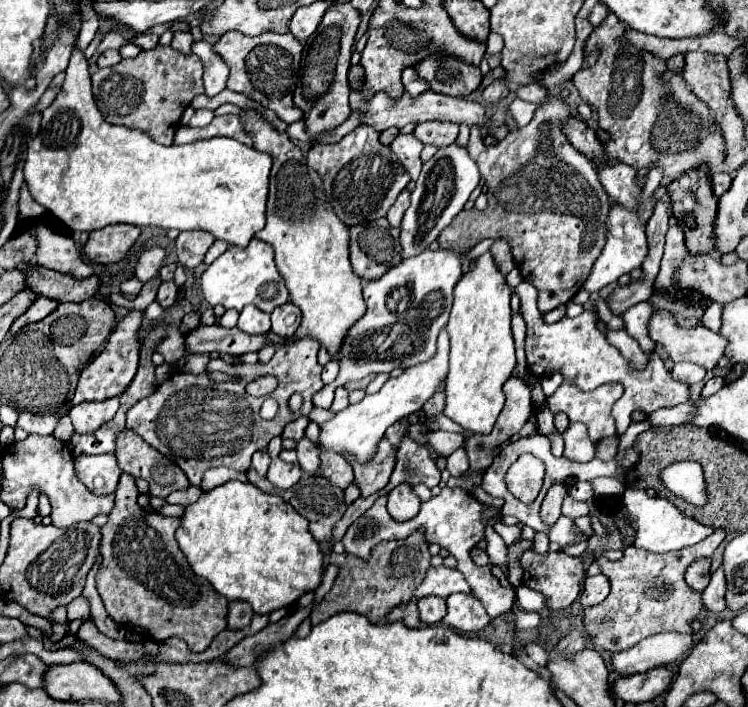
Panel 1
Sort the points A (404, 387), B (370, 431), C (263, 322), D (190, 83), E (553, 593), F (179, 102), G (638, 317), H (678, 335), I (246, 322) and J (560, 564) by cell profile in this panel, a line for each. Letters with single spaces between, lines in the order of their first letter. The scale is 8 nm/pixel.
A B
C I
D F
E J
G
H

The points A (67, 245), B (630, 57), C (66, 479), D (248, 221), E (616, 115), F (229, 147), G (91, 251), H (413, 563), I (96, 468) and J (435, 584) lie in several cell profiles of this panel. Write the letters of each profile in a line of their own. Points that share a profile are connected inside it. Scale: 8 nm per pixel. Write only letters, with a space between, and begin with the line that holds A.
A
B E
C
D F
G
H
I
J

